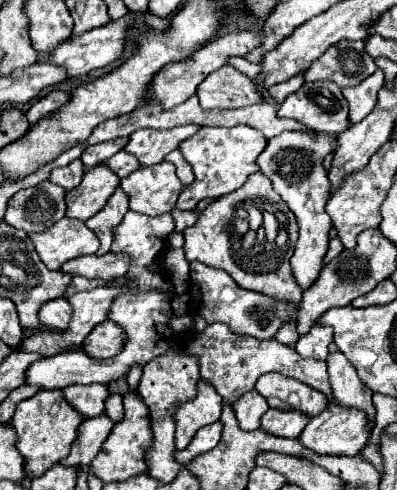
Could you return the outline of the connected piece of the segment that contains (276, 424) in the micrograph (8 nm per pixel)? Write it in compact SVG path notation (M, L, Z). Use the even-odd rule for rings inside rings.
M267 410L261 416L261 430L281 438L297 438L303 428L309 424L309 416L301 412L283 412L283 410Z

